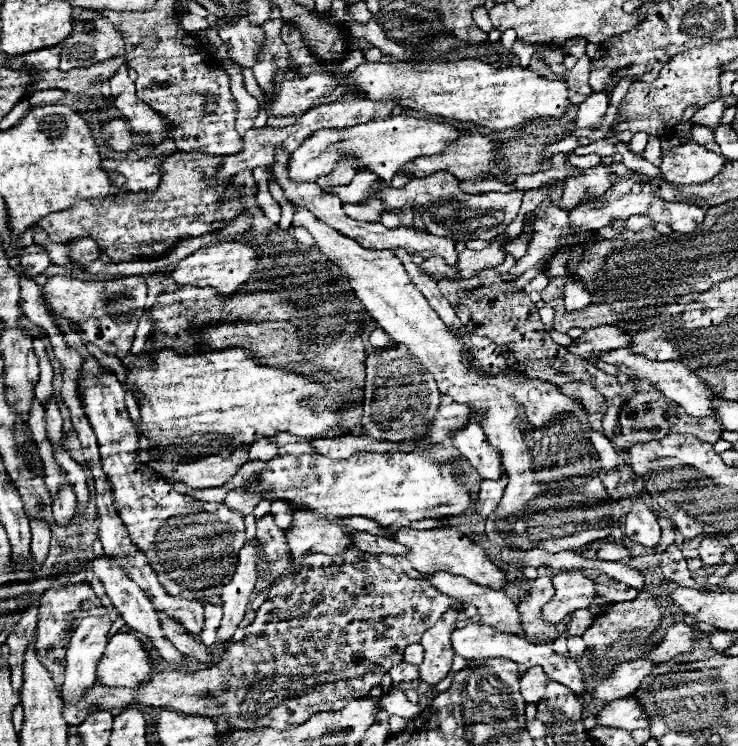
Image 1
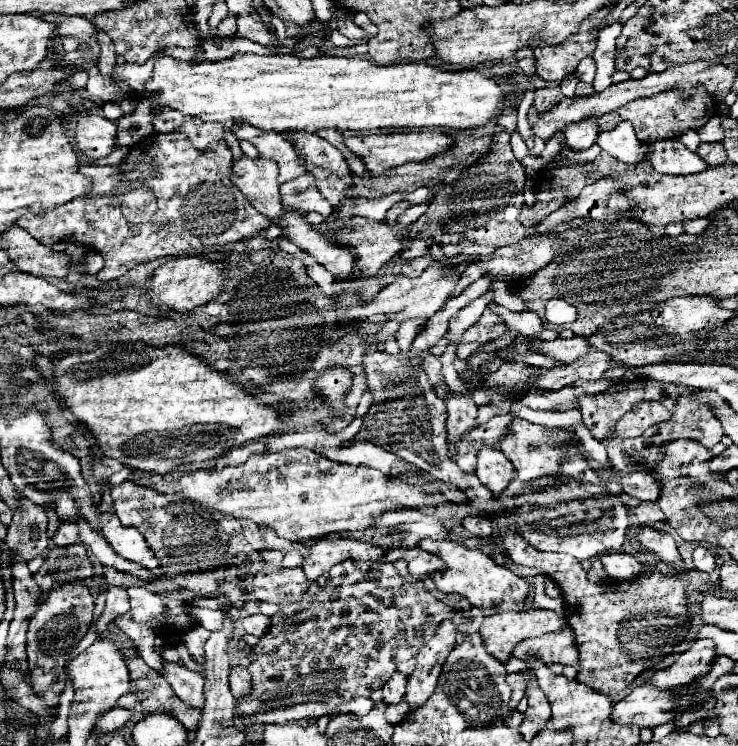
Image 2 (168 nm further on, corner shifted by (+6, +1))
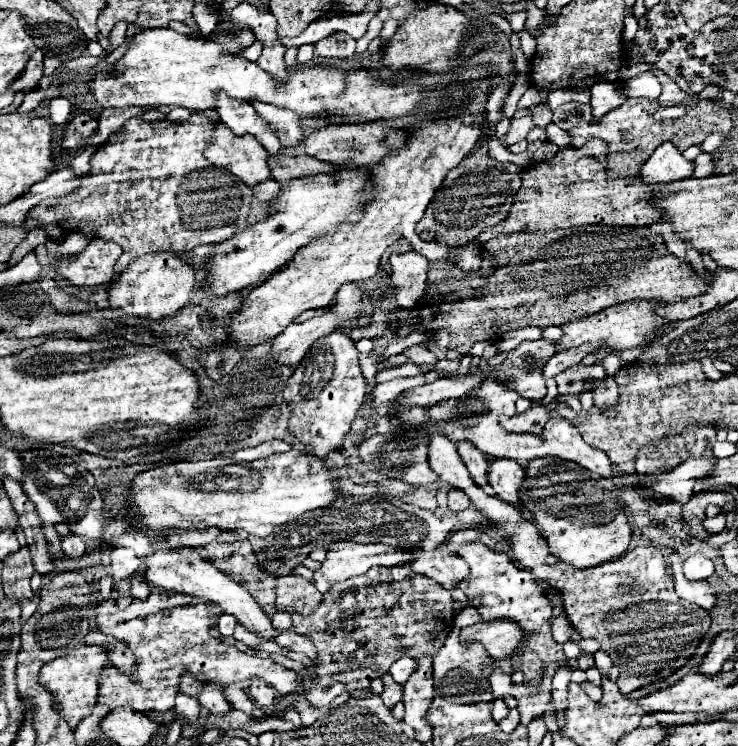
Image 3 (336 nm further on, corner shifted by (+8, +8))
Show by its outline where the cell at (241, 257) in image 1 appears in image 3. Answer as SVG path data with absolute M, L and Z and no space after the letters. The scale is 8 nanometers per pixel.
M144 255L144 259L134 259L120 275L114 277L108 289L108 299L112 309L124 309L128 315L164 319L186 307L196 283L194 265L184 263L178 255Z

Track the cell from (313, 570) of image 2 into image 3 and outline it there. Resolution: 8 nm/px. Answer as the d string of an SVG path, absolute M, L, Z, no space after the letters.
M338 541L328 547L326 561L314 573L314 583L320 589L322 585L332 585L346 581L350 577L362 575L370 569L370 565L380 567L394 567L394 565L408 565L414 561L410 551L394 549L384 543L352 543L352 541Z

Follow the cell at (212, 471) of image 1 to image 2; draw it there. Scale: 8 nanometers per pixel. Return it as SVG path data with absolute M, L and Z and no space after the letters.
M244 446L244 448L232 448L232 450L228 450L224 456L220 456L220 458L216 460L214 470L222 470L222 468L226 468L226 466L242 464L242 462L246 462L246 458L248 458L250 454L252 454L252 448L250 448L250 446Z

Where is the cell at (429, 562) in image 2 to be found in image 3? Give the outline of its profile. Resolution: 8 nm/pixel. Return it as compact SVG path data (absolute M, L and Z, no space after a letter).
M430 551L430 555L416 557L414 573L430 577L446 589L448 579L456 581L456 579L466 579L468 577L468 565L458 555L446 555L442 551Z

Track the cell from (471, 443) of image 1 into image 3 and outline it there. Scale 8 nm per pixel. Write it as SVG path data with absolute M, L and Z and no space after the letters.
M496 459L490 463L490 473L488 473L490 487L506 503L512 503L516 507L522 505L518 493L522 489L524 479L526 479L526 471L512 459Z

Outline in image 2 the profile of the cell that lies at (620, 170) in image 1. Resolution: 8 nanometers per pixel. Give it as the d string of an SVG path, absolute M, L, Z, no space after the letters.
M660 140L650 144L642 162L660 174L686 176L708 168L708 164L696 152L690 152L680 140Z

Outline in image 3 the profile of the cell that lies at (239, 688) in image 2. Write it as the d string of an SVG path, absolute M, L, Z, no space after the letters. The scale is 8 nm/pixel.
M260 679L252 681L248 693L250 693L252 701L256 701L260 707L272 707L274 701L276 701L276 697L278 697L276 689L272 685L268 685L266 681L260 681Z

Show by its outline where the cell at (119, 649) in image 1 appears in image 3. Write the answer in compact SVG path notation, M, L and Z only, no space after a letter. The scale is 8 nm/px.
M80 645L80 647L72 649L68 655L48 661L40 669L38 683L52 693L52 707L60 713L60 717L72 729L78 725L78 721L82 721L84 717L88 717L92 713L92 709L96 705L96 697L98 697L98 677L100 677L100 671L104 669L106 661L108 661L108 653L104 653L102 647Z

